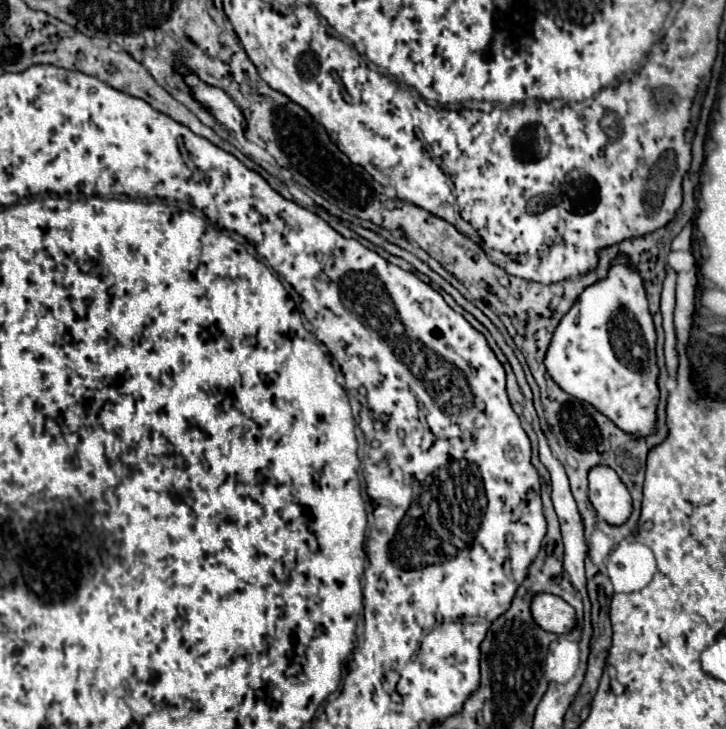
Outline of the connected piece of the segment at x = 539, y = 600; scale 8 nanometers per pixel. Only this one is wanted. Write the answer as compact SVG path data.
M540 593L532 601L534 621L550 633L570 633L576 627L576 611L564 599Z

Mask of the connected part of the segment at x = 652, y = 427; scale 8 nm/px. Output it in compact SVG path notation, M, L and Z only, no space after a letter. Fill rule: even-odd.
M616 259L608 271L608 277L588 287L574 307L564 315L560 325L554 331L546 367L552 379L572 397L590 403L596 411L606 415L616 427L620 427L630 437L646 437L656 431L656 407L660 399L658 375L660 369L656 365L656 331L652 323L652 315L648 311L648 299L644 291L644 283L640 275L632 267L624 263L624 259Z

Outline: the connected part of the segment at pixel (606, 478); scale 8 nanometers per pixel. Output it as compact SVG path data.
M594 467L588 475L590 481L590 501L596 513L614 527L626 523L632 515L632 497L616 471L610 467Z

